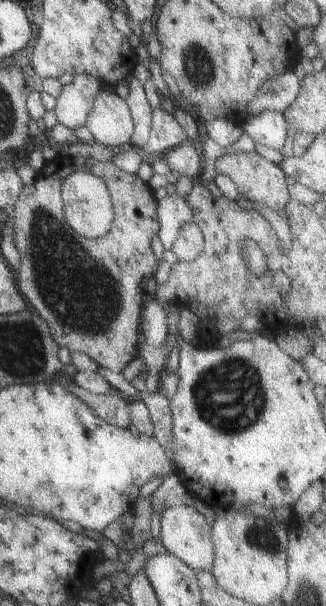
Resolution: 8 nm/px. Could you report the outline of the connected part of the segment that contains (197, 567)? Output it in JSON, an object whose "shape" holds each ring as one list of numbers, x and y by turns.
{"shape":[[173,505,160,514,159,520,158,548,172,554,196,573,209,571,213,562,213,547,209,536,210,523,204,516,191,505]]}

